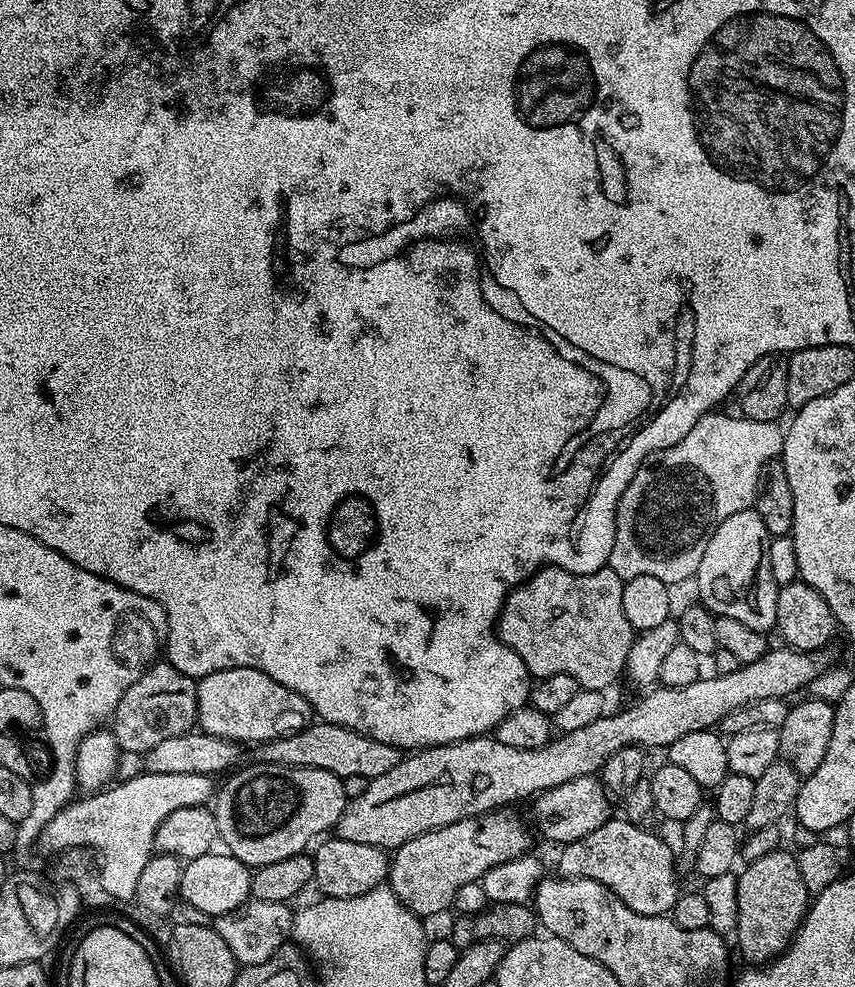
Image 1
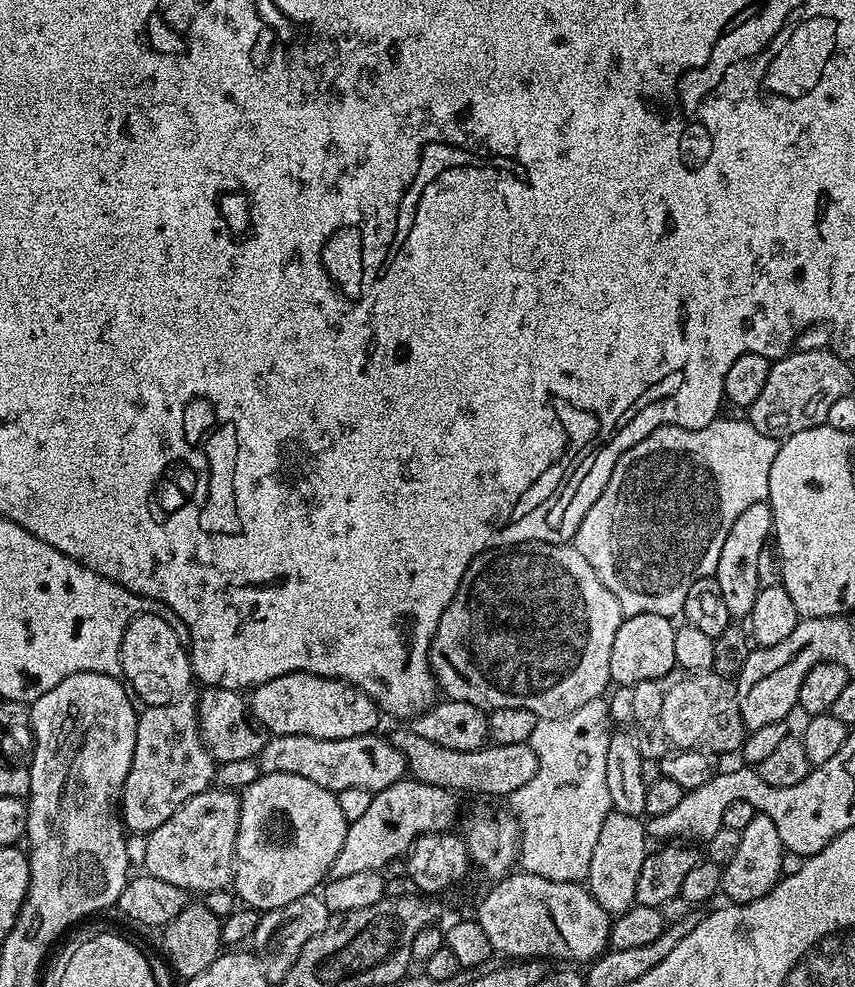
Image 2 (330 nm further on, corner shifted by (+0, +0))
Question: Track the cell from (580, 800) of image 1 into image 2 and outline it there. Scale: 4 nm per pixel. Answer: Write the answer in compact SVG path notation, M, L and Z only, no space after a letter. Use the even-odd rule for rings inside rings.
M411 778L394 782L394 786L386 786L386 790L375 793L366 814L349 823L346 842L342 842L342 850L338 850L338 858L334 858L332 863L331 879L346 878L346 874L362 874L362 870L384 870L391 860L396 860L399 856L401 859L419 836L449 831L456 820L456 800L452 796L455 795L447 788L430 786Z

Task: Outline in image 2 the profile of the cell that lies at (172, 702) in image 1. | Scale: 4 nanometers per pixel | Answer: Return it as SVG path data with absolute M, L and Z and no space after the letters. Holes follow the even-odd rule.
M204 686L199 690L200 696L195 697L196 717L200 723L200 737L213 760L220 764L229 764L257 757L268 741L269 733L264 731L262 722L252 716L249 701L245 697L243 700L240 697L243 695L234 688Z

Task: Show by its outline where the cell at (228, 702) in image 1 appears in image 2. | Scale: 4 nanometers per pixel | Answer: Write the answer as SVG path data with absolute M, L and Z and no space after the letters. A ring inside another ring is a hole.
M309 672L282 674L251 689L250 711L271 735L306 734L327 740L367 736L377 731L376 723L382 720L380 709L362 689L345 680L332 680Z

